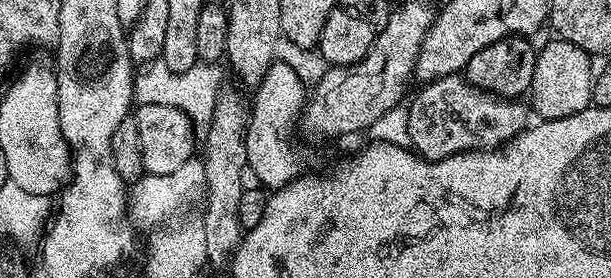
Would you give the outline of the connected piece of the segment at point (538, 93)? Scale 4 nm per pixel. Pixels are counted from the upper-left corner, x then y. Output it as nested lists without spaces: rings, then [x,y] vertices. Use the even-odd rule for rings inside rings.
[[[563,40],[551,41],[544,47],[539,47],[530,91],[531,109],[535,113],[537,110],[540,113],[539,117],[544,120],[574,116],[592,105],[593,59],[578,44],[570,44]]]

